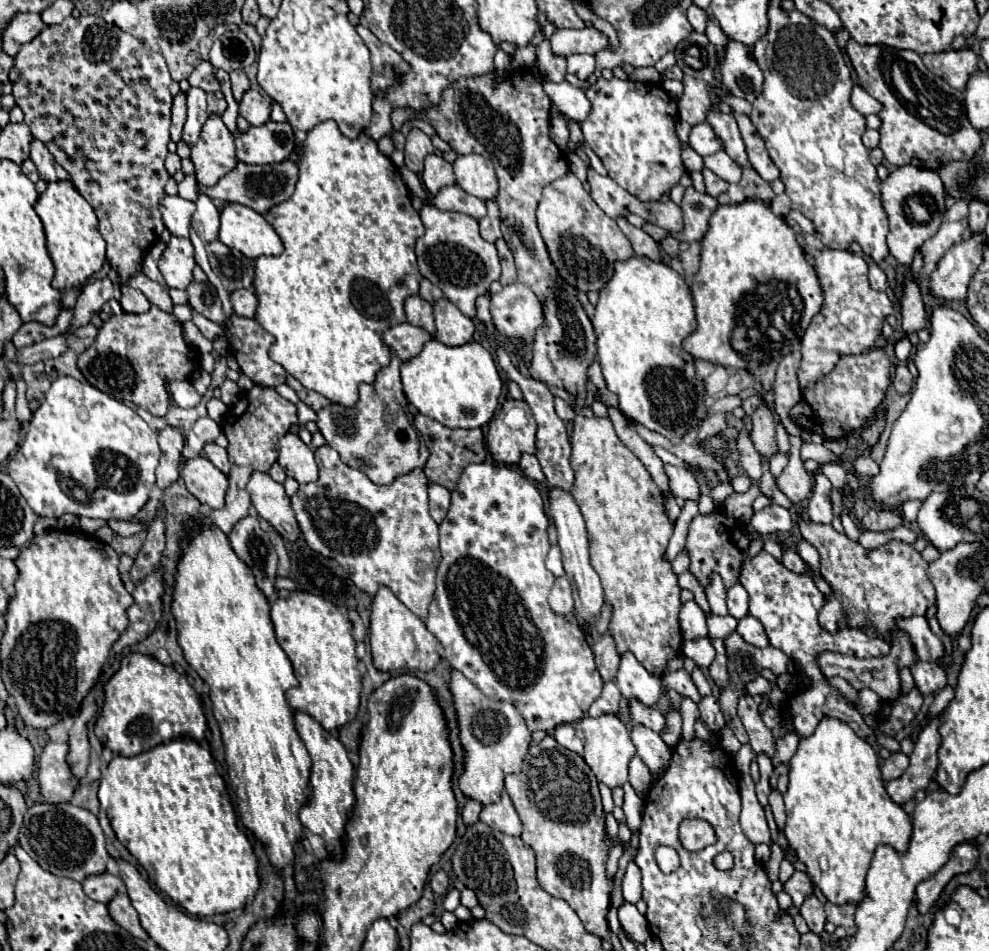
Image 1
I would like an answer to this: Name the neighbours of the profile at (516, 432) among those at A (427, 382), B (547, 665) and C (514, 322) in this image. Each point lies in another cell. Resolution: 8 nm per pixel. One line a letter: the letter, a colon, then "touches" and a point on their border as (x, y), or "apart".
A: touches (494, 415)
B: touches (503, 464)
C: apart

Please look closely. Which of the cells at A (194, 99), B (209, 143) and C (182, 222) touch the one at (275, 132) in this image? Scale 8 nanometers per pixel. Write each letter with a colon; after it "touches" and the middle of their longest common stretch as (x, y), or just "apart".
A: apart
B: touches (234, 149)
C: apart

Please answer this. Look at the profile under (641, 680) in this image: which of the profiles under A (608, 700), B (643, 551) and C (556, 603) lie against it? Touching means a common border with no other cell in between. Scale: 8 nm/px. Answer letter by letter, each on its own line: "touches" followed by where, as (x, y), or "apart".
A: touches (619, 691)
B: touches (646, 666)
C: apart

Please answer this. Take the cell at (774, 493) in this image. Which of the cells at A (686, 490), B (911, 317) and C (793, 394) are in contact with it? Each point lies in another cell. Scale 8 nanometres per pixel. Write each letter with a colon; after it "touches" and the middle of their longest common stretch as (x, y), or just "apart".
A: apart
B: apart
C: apart

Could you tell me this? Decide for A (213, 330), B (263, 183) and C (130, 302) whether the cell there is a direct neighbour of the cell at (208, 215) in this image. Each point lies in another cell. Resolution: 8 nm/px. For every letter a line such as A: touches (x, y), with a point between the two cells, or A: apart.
A: apart
B: touches (208, 196)
C: apart

